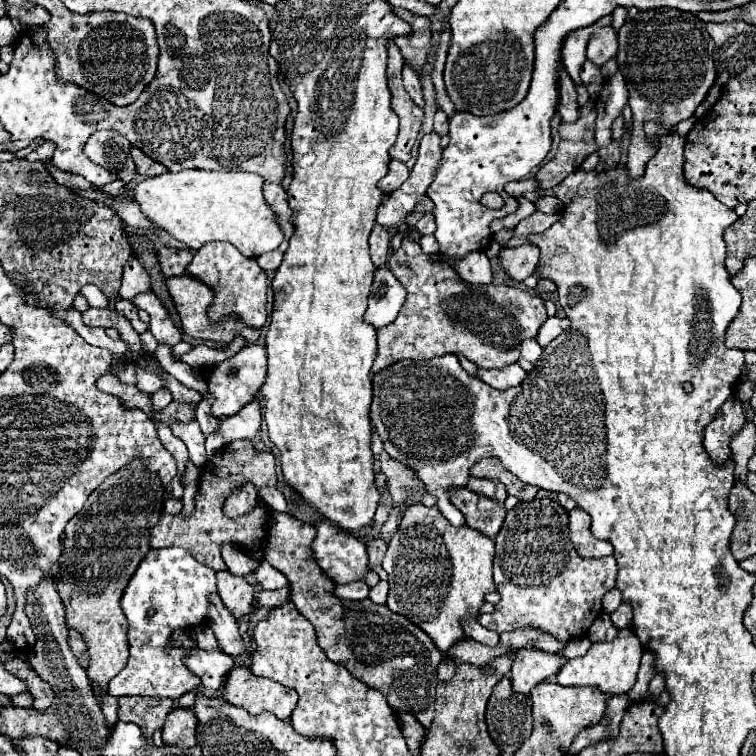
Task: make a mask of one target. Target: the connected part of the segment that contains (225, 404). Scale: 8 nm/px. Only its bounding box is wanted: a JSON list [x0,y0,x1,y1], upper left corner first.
[207,344,267,418]

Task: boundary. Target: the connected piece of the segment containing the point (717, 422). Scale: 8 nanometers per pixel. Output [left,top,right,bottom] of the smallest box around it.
[705,394,745,466]

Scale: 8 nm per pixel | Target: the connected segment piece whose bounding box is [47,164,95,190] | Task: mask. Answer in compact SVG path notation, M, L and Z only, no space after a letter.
M49 164L49 168L47 168L49 172L51 172L51 176L59 182L59 184L63 184L63 186L79 186L79 188L85 188L85 190L95 190L87 180L83 180L83 176L73 176L73 174L69 174L69 172L63 172L63 170L57 170L53 164Z

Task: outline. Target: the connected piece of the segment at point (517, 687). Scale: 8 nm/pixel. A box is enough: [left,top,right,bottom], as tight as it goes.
[511,650,565,696]

